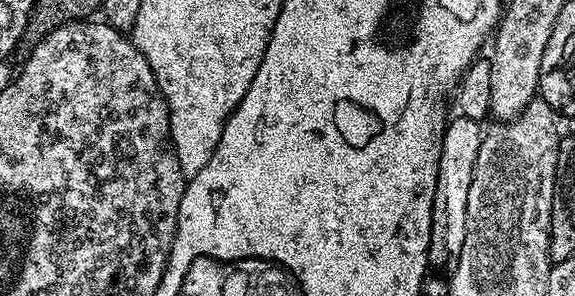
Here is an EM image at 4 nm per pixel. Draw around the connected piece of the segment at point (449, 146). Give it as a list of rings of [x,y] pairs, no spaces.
[[[452,116],[443,132],[443,158],[439,161],[439,174],[435,188],[435,212],[433,214],[433,235],[429,239],[427,260],[432,274],[449,275],[457,271],[455,260],[459,258],[461,247],[465,247],[465,227],[467,226],[467,204],[469,183],[473,183],[473,171],[477,163],[477,151],[483,142],[484,130],[480,122]]]

